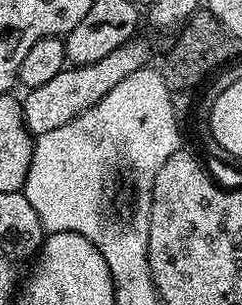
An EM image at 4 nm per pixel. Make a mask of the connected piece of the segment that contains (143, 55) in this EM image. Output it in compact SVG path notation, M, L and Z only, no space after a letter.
M131 39L90 65L65 66L58 77L46 81L46 85L38 85L23 96L24 124L34 137L42 133L50 133L50 129L58 129L58 125L66 125L74 117L78 117L86 109L90 109L100 101L115 85L130 73L140 71L147 64L148 47L139 39Z

